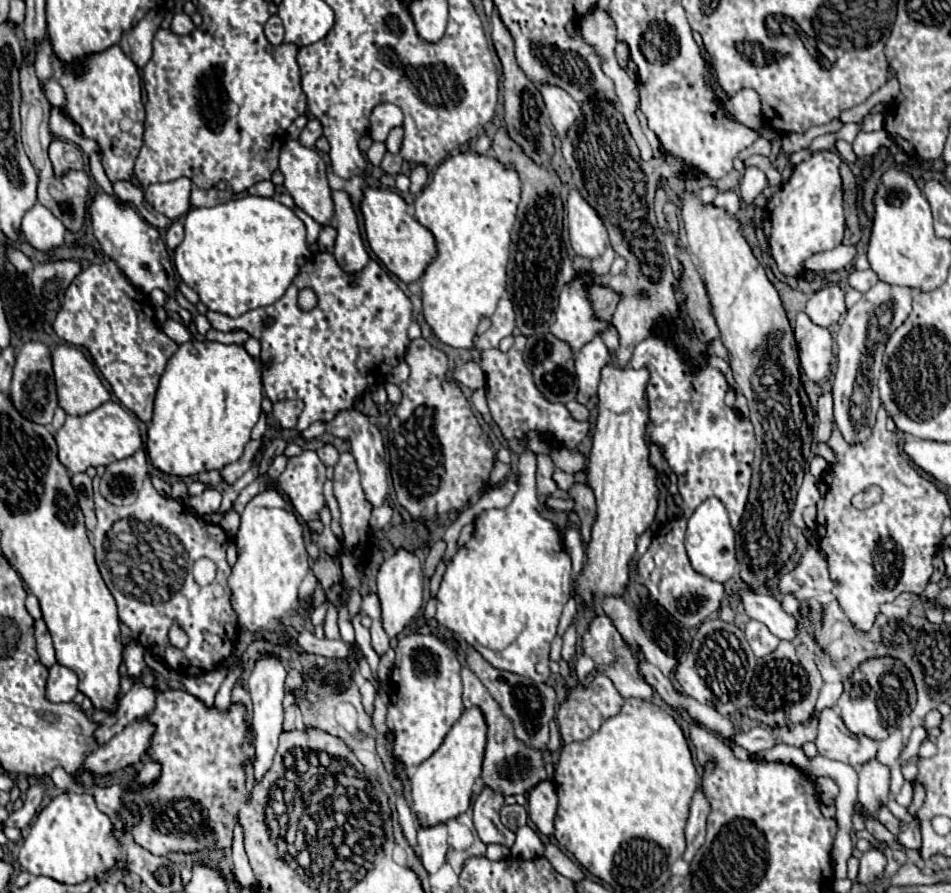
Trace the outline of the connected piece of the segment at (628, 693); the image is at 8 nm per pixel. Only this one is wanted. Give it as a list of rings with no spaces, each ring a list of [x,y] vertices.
[[[597,614],[591,618],[585,634],[583,634],[583,654],[587,654],[597,670],[611,678],[611,682],[615,684],[615,688],[619,690],[619,694],[623,698],[641,698],[641,700],[651,700],[653,698],[653,688],[645,682],[645,678],[639,674],[639,658],[635,656],[637,654],[637,646],[631,646],[623,640],[623,636],[619,634],[619,630],[615,628],[613,620],[607,616],[607,614]]]

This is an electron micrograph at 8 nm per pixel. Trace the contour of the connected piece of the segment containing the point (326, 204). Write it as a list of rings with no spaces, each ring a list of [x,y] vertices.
[[[287,140],[281,148],[279,170],[285,176],[285,188],[293,196],[295,204],[303,208],[321,226],[329,226],[333,218],[333,200],[331,200],[331,188],[327,184],[327,166],[321,160],[321,156],[313,148],[301,146],[297,140]]]

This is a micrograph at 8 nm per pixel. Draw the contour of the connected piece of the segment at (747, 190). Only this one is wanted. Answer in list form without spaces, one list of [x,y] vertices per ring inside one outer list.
[[[749,166],[745,170],[745,176],[741,180],[741,198],[745,204],[753,204],[753,198],[767,186],[767,178],[765,172],[759,170],[757,166]]]

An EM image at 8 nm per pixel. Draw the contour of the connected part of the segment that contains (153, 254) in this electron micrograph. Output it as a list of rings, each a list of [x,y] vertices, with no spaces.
[[[97,192],[93,196],[93,200],[89,202],[89,214],[91,214],[93,234],[99,240],[103,252],[119,264],[119,268],[135,288],[141,288],[143,292],[161,288],[169,296],[173,296],[173,290],[177,286],[175,270],[167,252],[167,246],[161,240],[155,226],[151,226],[143,216],[139,216],[133,206],[129,206],[127,202],[121,202],[117,196],[107,192]]]

